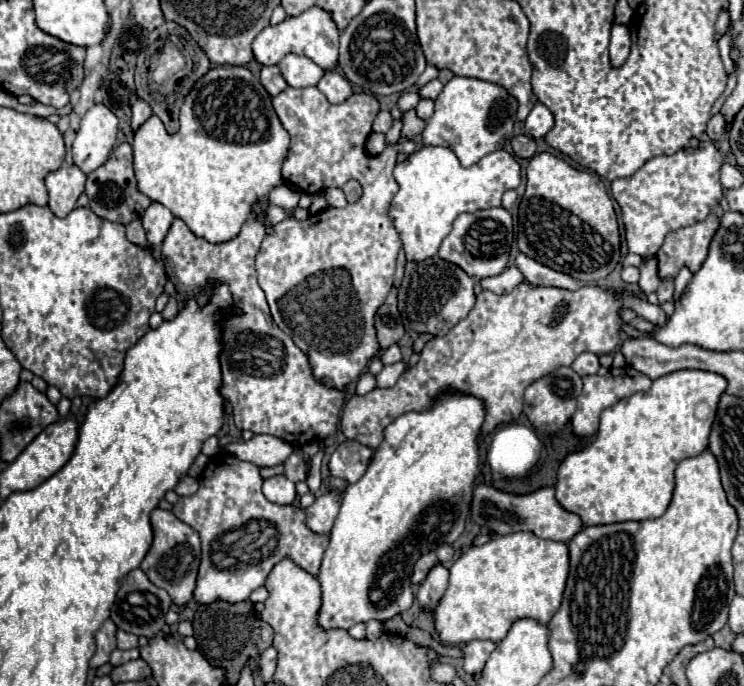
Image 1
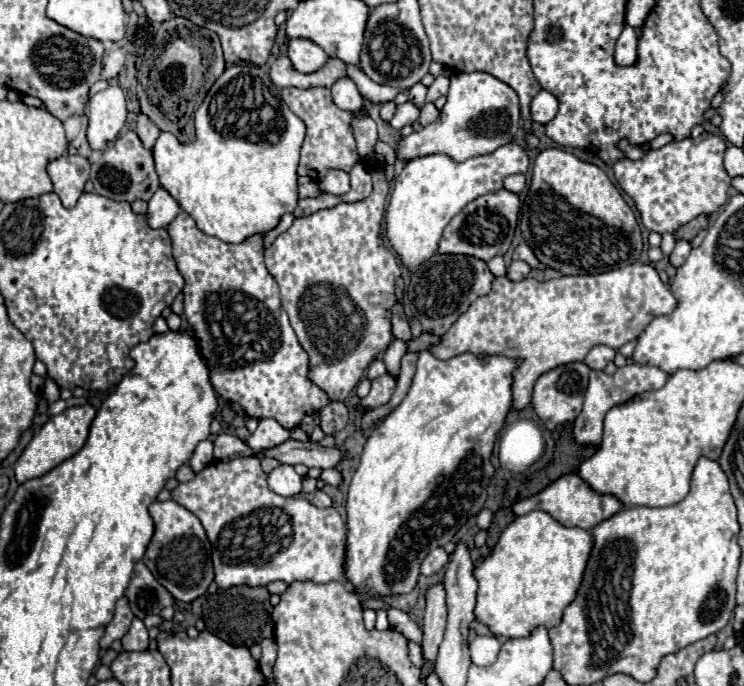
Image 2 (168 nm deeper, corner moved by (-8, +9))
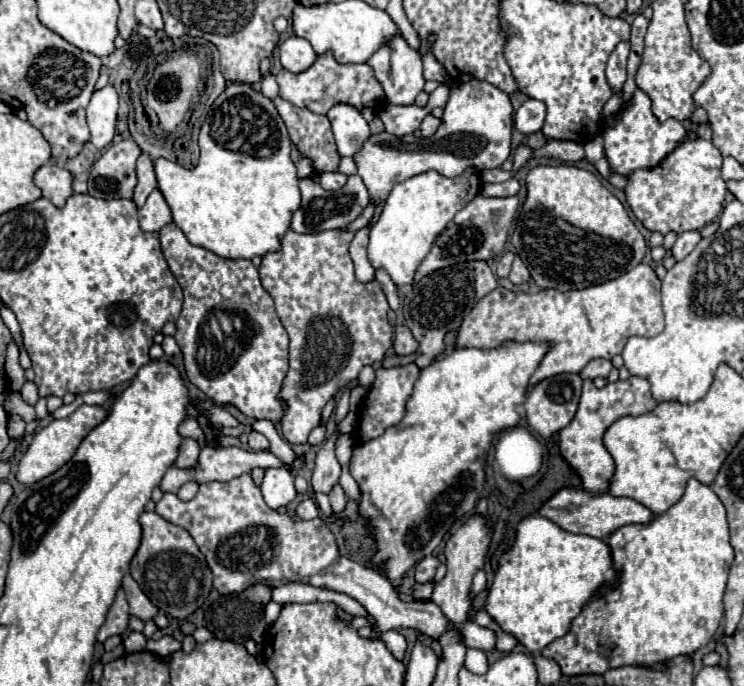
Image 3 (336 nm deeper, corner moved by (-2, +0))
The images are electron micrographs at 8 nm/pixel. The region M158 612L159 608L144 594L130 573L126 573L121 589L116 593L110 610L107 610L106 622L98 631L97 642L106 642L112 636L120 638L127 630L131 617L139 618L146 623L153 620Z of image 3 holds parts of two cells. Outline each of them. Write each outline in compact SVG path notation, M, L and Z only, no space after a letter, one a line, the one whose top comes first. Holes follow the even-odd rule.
M126 573L123 577L121 589L124 589L125 598L127 598L129 604L130 617L139 618L145 623L155 618L159 608L154 606L154 603L144 594L144 591L141 590L130 573Z
M124 589L118 590L110 610L107 610L106 622L100 627L97 642L103 643L112 636L121 637L127 630L130 621L129 604Z

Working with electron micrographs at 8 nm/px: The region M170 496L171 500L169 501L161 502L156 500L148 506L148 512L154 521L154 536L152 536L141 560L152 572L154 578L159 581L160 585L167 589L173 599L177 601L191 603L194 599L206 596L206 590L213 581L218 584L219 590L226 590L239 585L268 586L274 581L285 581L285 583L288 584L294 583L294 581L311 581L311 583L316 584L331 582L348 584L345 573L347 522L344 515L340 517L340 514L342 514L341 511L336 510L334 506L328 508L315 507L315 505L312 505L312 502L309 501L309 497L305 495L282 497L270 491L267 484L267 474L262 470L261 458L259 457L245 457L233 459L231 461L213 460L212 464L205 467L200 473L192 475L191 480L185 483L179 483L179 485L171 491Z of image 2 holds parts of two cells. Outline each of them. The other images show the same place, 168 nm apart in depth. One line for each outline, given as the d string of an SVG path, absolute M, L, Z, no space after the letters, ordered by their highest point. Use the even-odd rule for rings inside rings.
M245 457L231 461L213 460L191 480L179 483L170 493L171 501L176 501L194 513L211 544L211 558L214 581L219 590L237 587L239 585L268 586L274 581L311 581L316 584L337 582L348 584L346 578L346 546L347 522L341 511L334 506L319 508L312 505L309 497L299 495L282 497L270 491L267 484L267 474L261 466L261 458Z
M171 500L154 501L148 506L148 512L154 521L154 536L141 559L144 565L175 600L191 603L194 599L206 596L215 574L211 544L198 517Z

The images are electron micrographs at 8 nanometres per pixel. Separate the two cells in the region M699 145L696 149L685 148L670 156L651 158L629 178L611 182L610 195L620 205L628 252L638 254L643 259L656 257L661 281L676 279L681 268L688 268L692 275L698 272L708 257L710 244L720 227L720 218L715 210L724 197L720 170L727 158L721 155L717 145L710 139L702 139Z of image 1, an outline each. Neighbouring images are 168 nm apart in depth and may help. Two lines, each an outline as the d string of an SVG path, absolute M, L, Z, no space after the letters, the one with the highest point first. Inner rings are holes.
M702 139L699 145L696 149L685 148L670 156L651 158L629 178L611 182L610 195L620 205L628 252L638 254L643 259L655 257L667 234L705 220L708 213L719 206L725 192L720 181L720 170L727 158L721 155L717 145L710 139Z
M713 210L705 220L667 234L655 255L661 281L676 279L681 268L688 268L692 275L702 268L710 244L720 227L720 218L716 215Z

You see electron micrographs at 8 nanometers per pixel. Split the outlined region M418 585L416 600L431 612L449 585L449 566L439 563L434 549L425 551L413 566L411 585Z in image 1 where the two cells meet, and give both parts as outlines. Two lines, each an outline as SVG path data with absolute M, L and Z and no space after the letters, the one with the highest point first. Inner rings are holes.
M434 549L422 553L413 566L411 585L419 585L423 582L423 580L426 579L428 572L430 572L431 568L436 564L439 564L439 561Z
M439 563L431 568L430 572L418 585L416 600L425 611L431 612L440 601L449 585L449 566Z

